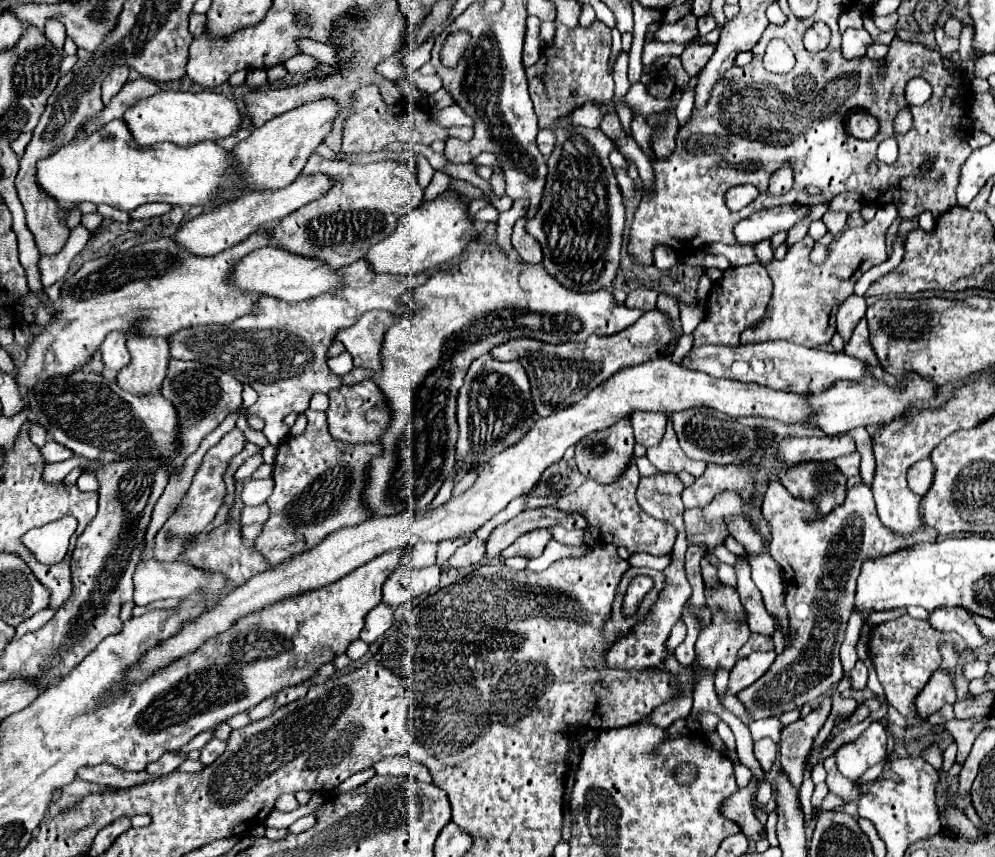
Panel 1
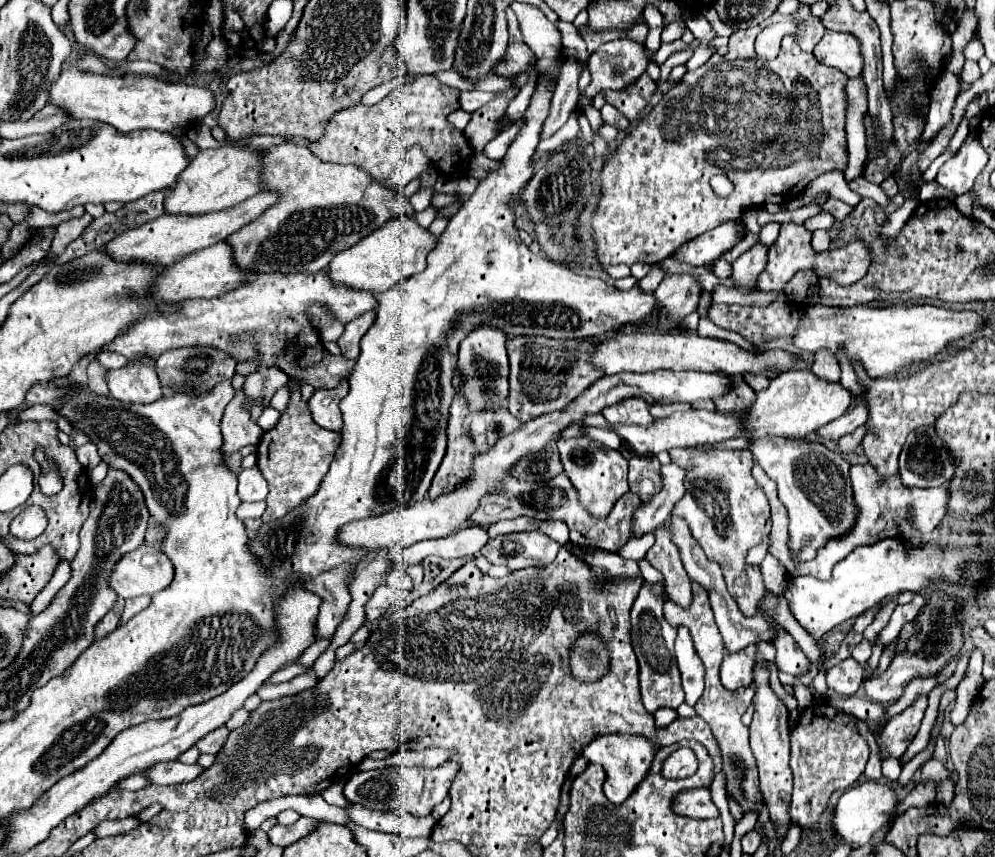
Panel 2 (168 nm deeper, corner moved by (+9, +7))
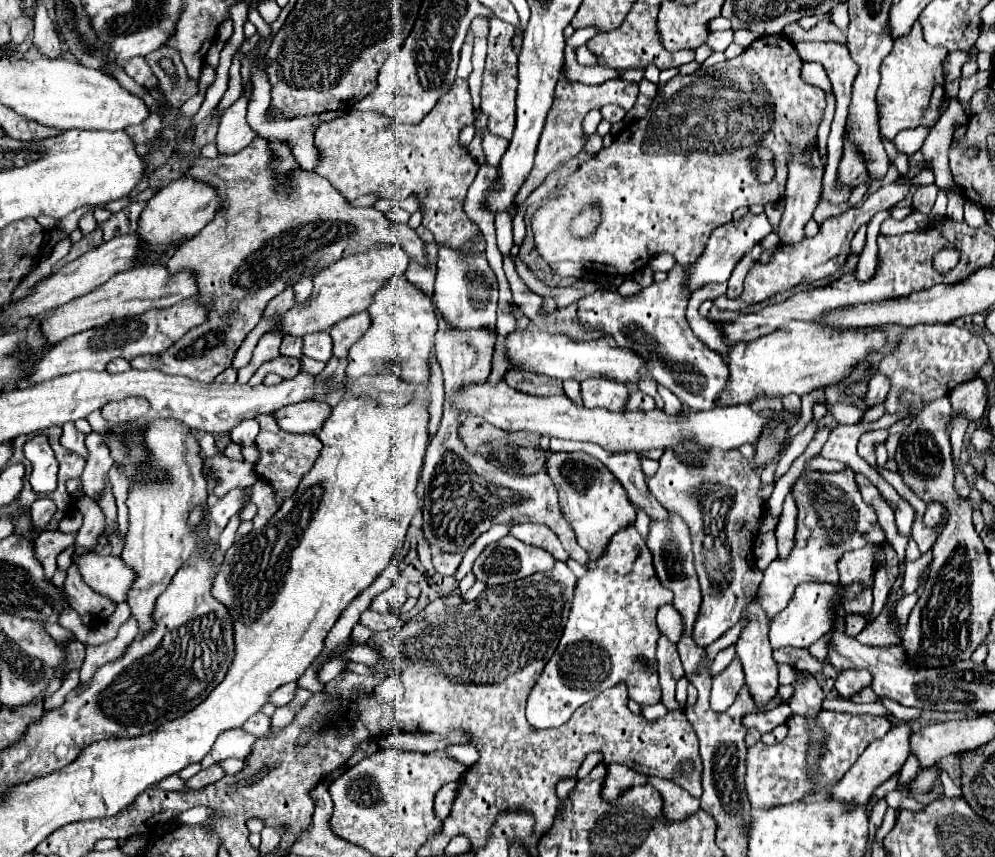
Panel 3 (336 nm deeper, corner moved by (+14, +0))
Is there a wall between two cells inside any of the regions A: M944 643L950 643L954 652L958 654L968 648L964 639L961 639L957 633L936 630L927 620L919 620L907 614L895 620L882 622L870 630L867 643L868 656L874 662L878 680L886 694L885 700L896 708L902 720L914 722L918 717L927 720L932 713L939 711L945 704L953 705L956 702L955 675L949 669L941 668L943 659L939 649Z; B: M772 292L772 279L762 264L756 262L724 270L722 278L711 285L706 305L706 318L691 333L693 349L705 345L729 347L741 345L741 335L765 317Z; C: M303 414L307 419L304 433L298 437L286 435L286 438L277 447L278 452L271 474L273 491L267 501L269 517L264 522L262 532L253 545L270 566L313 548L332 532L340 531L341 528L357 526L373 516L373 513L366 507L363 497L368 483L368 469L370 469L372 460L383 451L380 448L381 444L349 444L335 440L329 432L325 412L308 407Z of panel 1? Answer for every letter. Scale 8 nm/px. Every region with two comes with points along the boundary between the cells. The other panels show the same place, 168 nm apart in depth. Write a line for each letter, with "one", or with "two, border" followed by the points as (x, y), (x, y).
A: two, border (940, 667), (929, 676), (915, 698), (915, 708), (918, 716)
B: one
C: one

